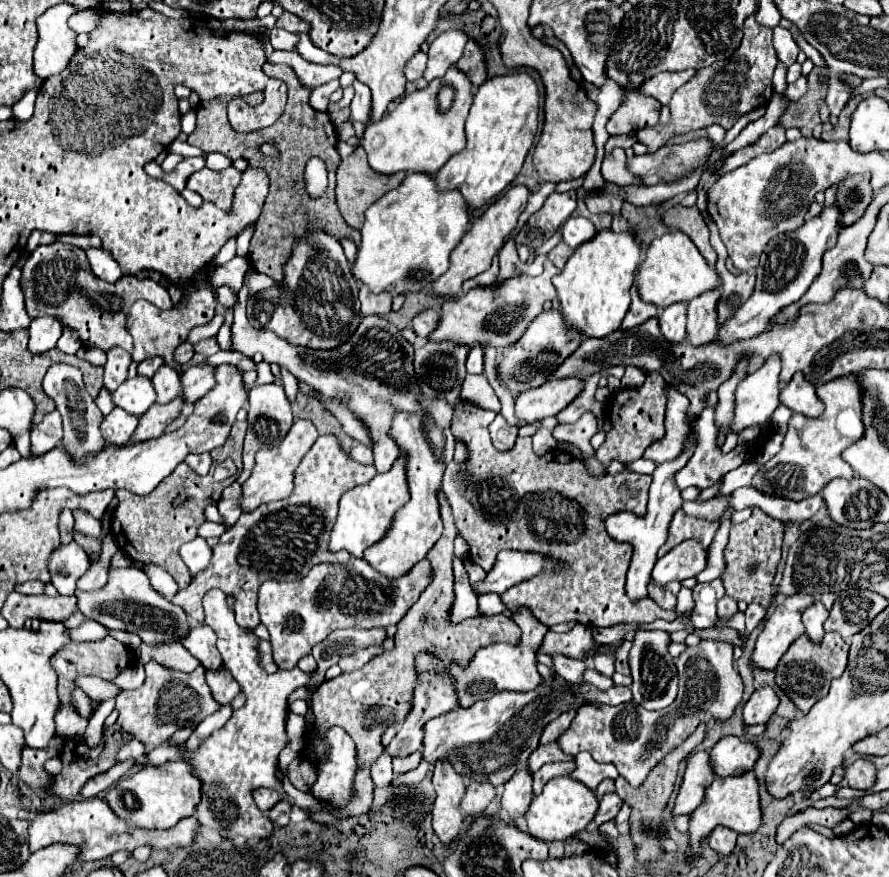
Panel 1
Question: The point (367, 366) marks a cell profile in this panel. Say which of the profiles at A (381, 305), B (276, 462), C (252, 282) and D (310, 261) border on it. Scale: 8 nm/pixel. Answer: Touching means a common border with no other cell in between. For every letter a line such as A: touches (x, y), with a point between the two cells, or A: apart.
A: touches (373, 314)
B: apart
C: touches (248, 288)
D: touches (289, 341)

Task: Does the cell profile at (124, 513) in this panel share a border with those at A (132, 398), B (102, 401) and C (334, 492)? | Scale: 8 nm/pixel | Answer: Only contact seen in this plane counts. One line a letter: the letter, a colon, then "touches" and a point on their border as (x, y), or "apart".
A: apart
B: apart
C: touches (188, 583)

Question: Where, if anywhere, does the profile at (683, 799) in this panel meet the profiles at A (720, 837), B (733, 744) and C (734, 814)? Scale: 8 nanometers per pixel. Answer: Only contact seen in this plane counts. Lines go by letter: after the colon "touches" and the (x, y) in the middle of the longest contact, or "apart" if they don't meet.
A: apart
B: touches (711, 765)
C: touches (702, 797)

